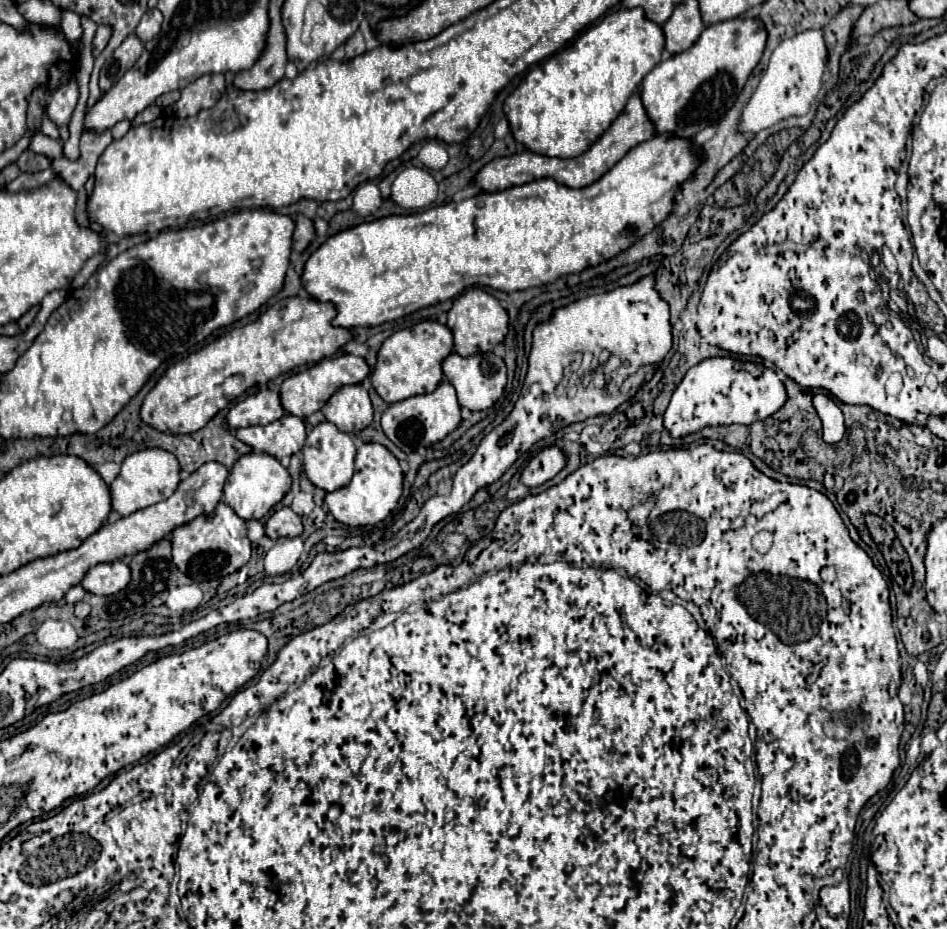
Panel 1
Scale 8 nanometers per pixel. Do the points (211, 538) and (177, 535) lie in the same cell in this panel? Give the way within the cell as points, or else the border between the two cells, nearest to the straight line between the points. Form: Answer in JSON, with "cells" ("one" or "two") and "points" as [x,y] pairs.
{"cells":"one","points":[[206,545]]}

